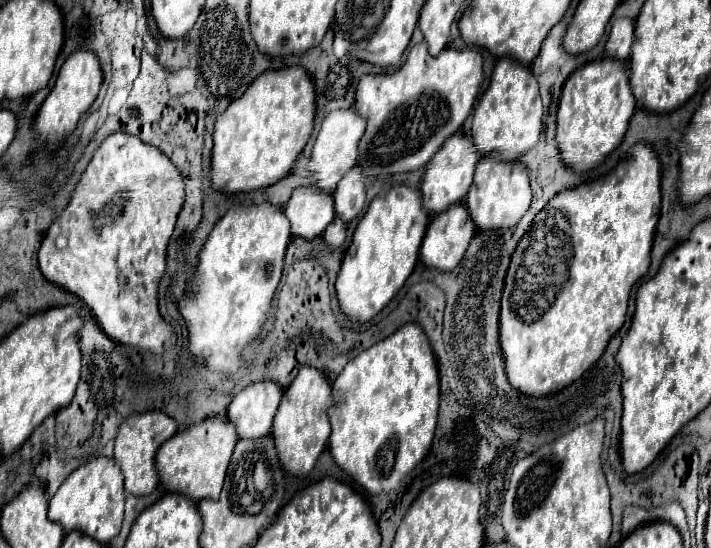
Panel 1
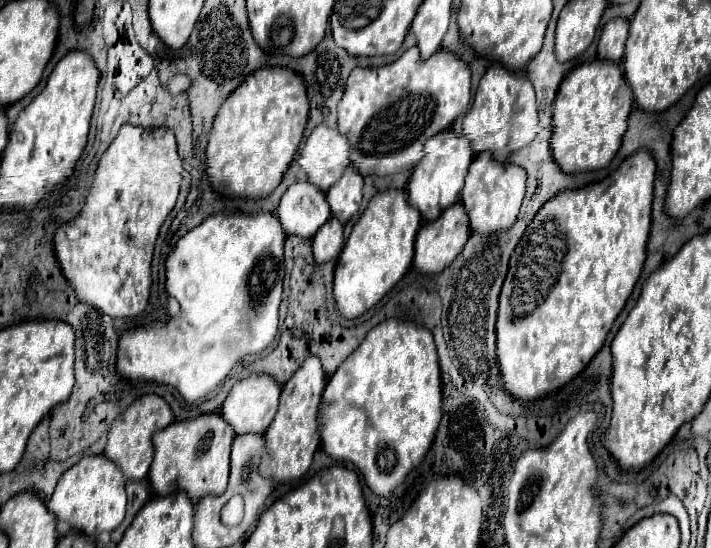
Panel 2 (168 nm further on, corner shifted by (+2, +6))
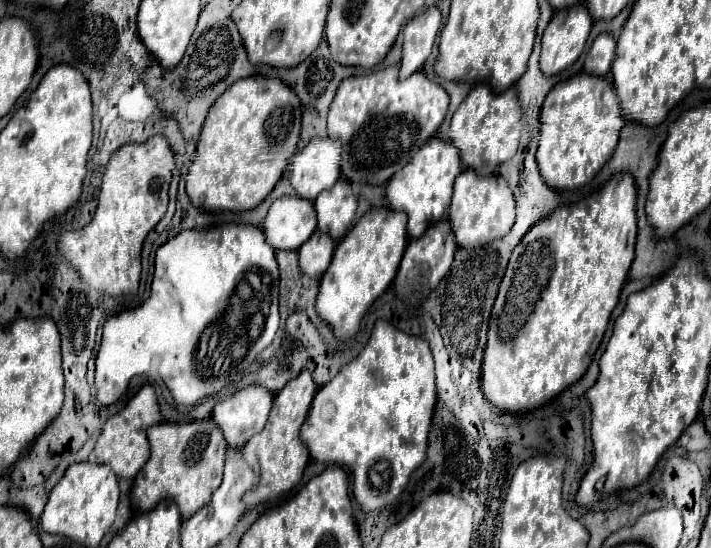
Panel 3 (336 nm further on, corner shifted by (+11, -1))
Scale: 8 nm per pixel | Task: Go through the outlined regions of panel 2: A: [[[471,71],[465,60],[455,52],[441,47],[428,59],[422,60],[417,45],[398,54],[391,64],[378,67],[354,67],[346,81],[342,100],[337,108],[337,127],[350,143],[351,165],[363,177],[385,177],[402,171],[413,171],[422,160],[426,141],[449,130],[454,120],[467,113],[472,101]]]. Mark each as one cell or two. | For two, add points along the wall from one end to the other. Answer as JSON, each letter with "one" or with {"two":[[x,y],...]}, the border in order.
{"A":"one"}

